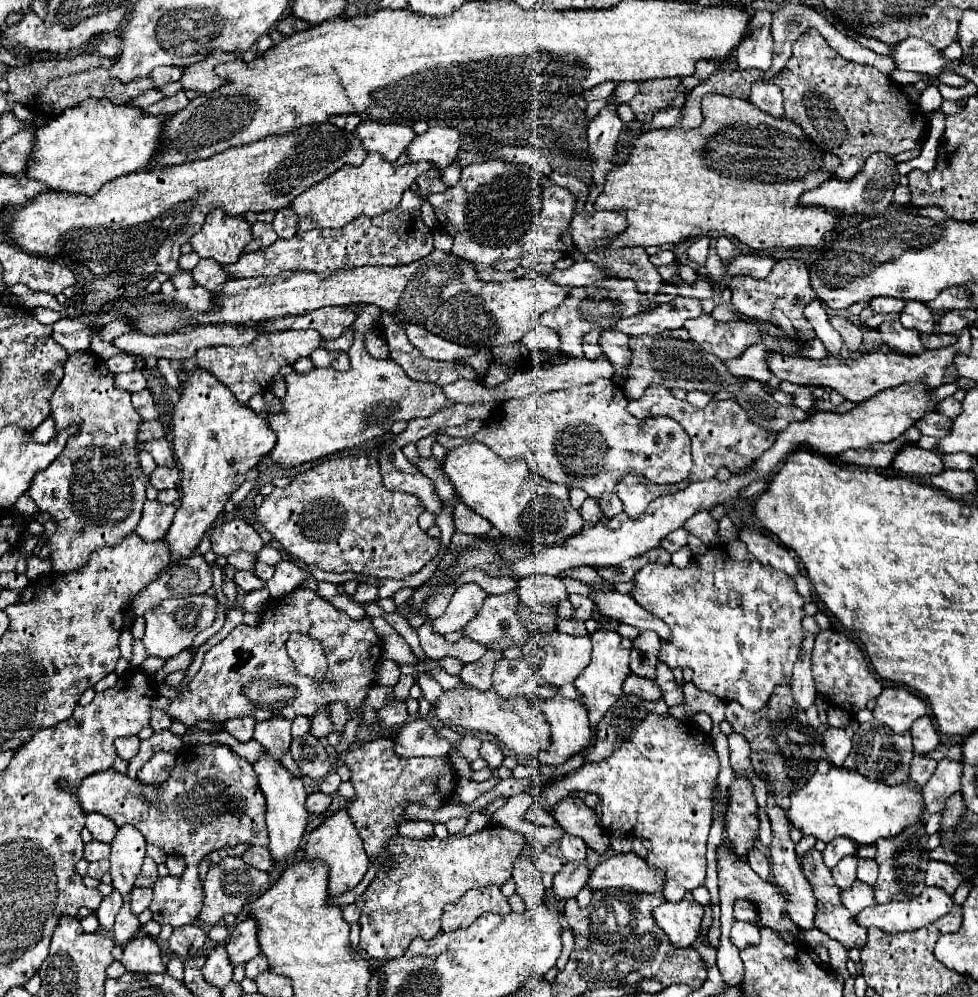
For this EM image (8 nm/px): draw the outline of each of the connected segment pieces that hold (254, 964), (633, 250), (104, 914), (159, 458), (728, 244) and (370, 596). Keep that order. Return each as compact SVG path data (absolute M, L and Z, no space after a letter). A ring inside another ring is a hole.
M259 953L255 959L251 959L247 965L245 965L245 975L249 979L255 979L259 973L263 973L265 969L269 969L269 961L263 953Z
M643 247L593 249L587 253L587 261L591 261L599 271L607 273L607 277L633 279L640 293L647 295L650 300L650 307L647 311L657 307L654 297L659 293L663 281L655 265L649 261L649 255Z
M113 889L111 895L103 897L99 909L97 909L97 919L99 919L99 925L101 929L105 931L111 931L113 929L113 923L115 923L115 915L119 913L119 909L123 907L123 899L121 899L121 893L117 889Z
M165 439L149 441L149 443L145 443L145 449L153 455L153 459L155 459L155 463L159 467L173 467L175 465L173 451L171 451L171 447L169 447L169 443Z
M719 237L717 239L717 253L719 253L719 257L723 261L731 261L735 257L733 255L733 249L735 249L735 245L733 245L731 239L727 239L727 237Z
M361 583L357 587L357 593L353 595L353 599L357 603L369 603L369 601L375 601L377 599L377 585L369 585L369 583Z

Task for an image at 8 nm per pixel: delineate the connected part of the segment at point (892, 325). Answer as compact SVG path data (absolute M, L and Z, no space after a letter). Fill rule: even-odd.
M885 321L879 325L881 339L889 349L897 353L923 353L923 343L915 329L905 329L899 321Z

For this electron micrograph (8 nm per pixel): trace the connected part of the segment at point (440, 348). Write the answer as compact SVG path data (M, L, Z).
M403 325L409 341L429 359L435 361L457 361L457 359L467 359L475 353L479 353L479 349L475 347L463 347L463 345L455 345L451 341L445 341L443 337L433 335L431 331L423 329L421 325Z

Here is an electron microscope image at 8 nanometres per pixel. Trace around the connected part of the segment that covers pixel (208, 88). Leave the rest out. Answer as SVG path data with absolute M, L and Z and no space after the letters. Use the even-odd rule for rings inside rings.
M213 51L203 61L197 61L193 65L185 67L183 77L179 79L183 91L199 91L199 93L215 91L219 85L223 85L223 81L219 77L215 77L213 69L215 69L215 65L227 63L231 59L235 59L235 55Z

